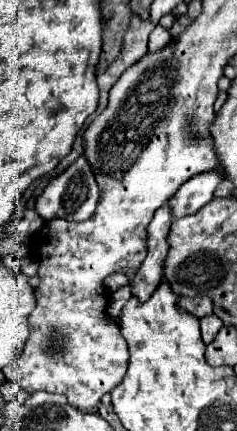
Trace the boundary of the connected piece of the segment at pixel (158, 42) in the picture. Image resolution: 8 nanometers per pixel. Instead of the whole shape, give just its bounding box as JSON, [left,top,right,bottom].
[148,24,170,52]

